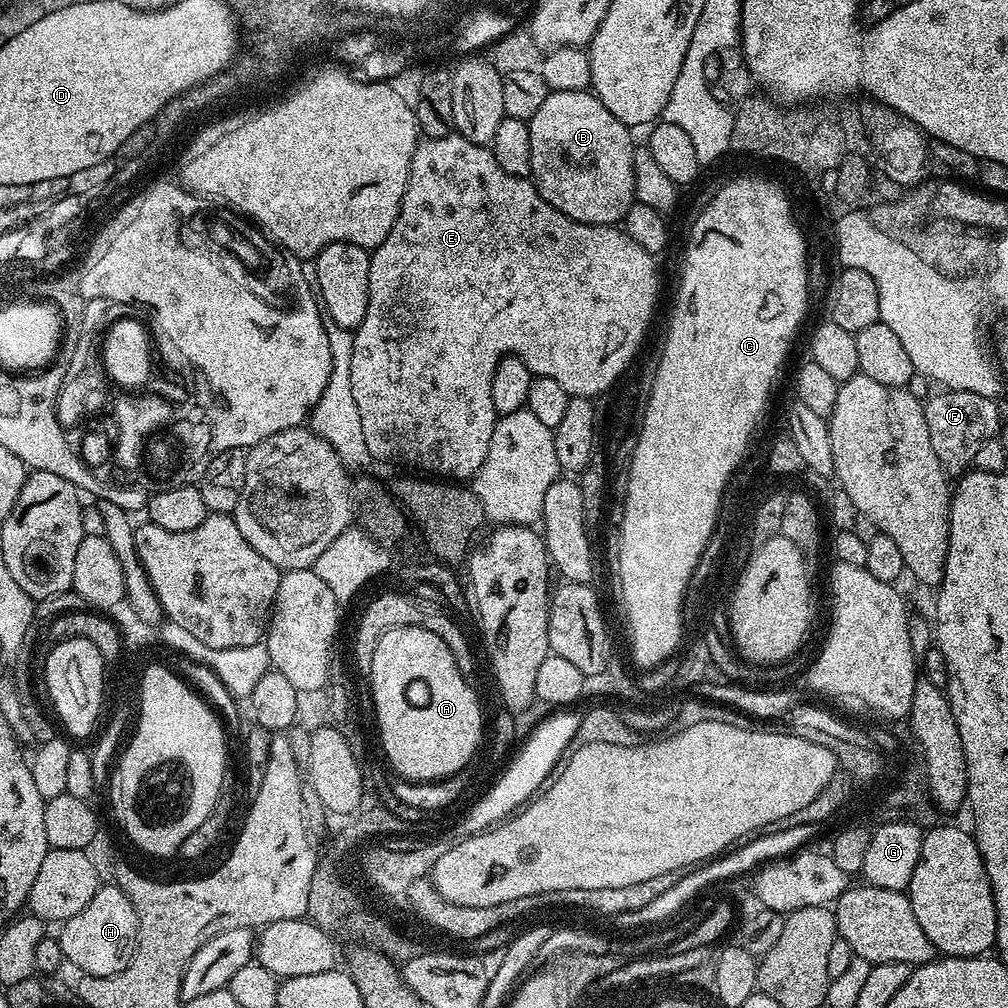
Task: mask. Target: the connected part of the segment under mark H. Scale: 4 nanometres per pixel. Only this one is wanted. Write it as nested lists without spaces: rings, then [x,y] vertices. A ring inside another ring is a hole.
[[[105,883],[96,891],[94,898],[86,902],[86,910],[78,910],[74,918],[63,921],[61,928],[64,929],[58,933],[58,939],[65,961],[81,968],[79,971],[85,976],[109,976],[121,972],[136,948],[139,921],[132,900],[126,898],[115,884]]]

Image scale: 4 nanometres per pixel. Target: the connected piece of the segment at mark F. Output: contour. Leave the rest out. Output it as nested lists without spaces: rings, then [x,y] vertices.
[[[940,390],[937,396],[929,395],[923,401],[926,430],[930,430],[930,446],[934,446],[934,454],[938,454],[938,462],[948,473],[949,477],[959,478],[973,467],[972,459],[980,452],[980,447],[988,439],[995,437],[1002,427],[1000,408],[993,397],[974,394],[973,392],[953,392]]]

